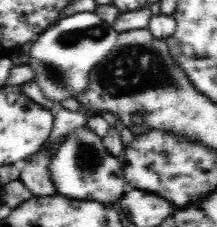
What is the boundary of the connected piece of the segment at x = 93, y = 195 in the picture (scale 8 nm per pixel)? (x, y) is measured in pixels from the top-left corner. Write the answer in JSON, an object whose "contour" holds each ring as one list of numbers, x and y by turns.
{"contour":[[89,127,75,129,75,133,67,135,65,145,55,153,49,165,51,177,59,195,79,199,79,201,95,201,101,205,117,205,125,191,129,191,129,183,123,175,121,161,103,149,103,139,97,137]]}

